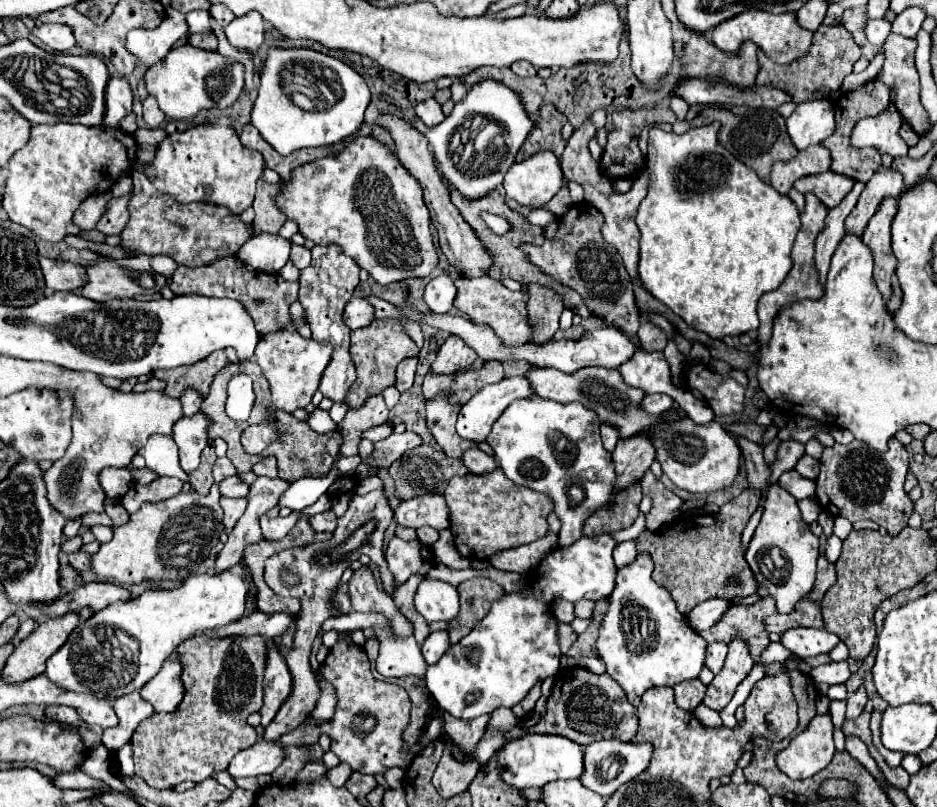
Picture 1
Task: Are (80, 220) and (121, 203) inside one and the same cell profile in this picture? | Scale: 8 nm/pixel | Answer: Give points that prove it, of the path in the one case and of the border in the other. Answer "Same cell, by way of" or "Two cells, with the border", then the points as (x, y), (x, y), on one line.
Two cells, with the border (95, 229), (95, 226), (97, 225), (99, 218), (103, 216), (103, 214), (105, 214), (107, 204), (111, 201), (112, 197)

